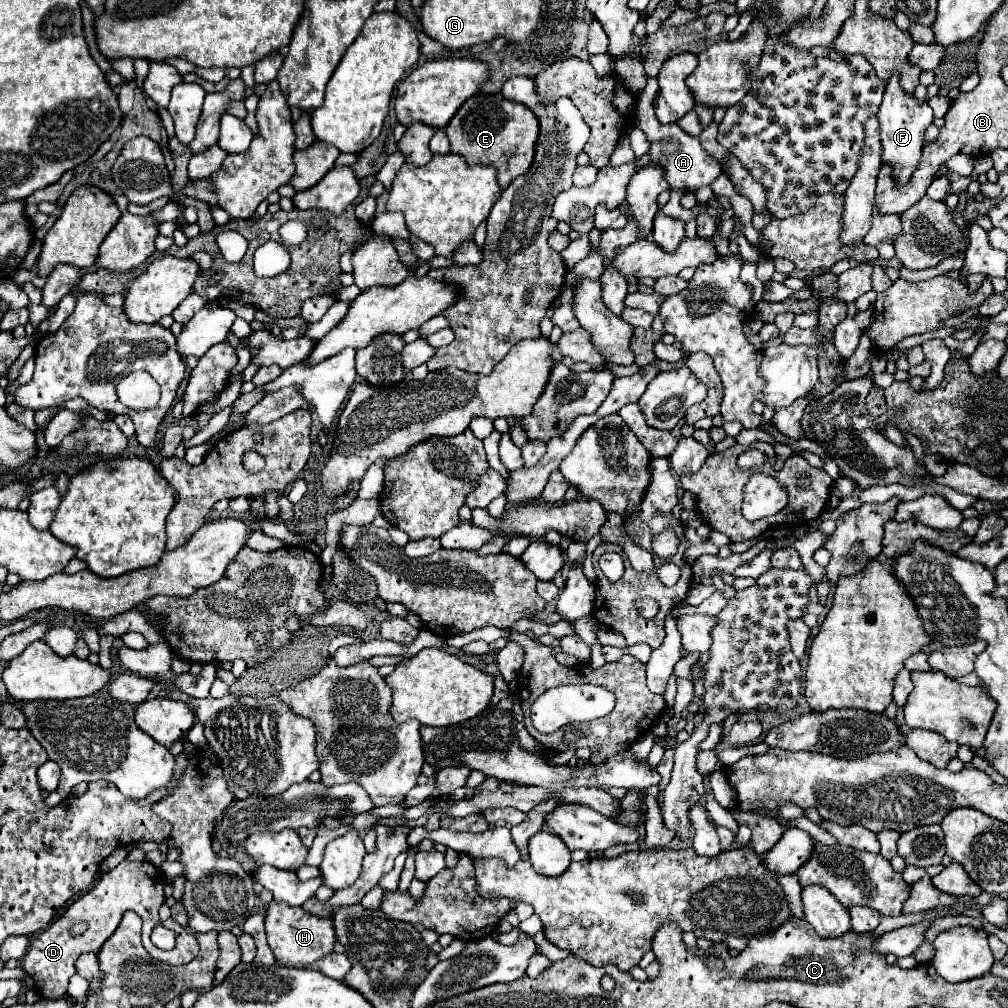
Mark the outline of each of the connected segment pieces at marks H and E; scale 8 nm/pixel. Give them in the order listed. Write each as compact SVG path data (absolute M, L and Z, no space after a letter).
M271 902L265 918L265 930L267 930L267 940L269 946L281 966L295 966L295 968L309 968L317 964L323 956L329 956L335 946L335 928L333 920L327 918L317 918L301 908L291 908L283 902Z
M477 92L455 112L455 116L445 126L445 134L449 136L453 154L461 154L469 166L493 164L499 170L499 186L507 188L511 180L525 174L533 162L539 122L523 104L505 100L501 94Z

